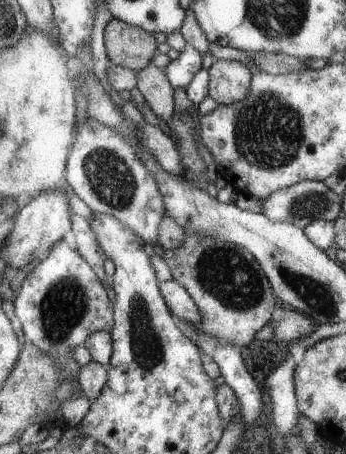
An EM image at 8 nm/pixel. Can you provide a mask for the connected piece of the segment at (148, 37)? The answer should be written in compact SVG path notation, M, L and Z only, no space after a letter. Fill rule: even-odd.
M113 19L105 27L104 41L110 63L135 73L148 67L159 53L159 44L153 34L119 19Z

